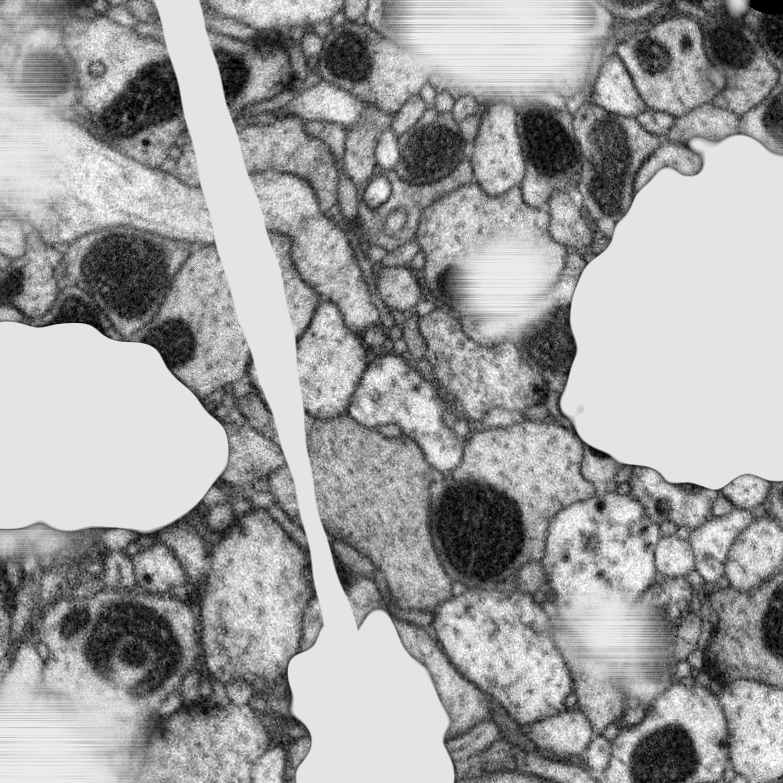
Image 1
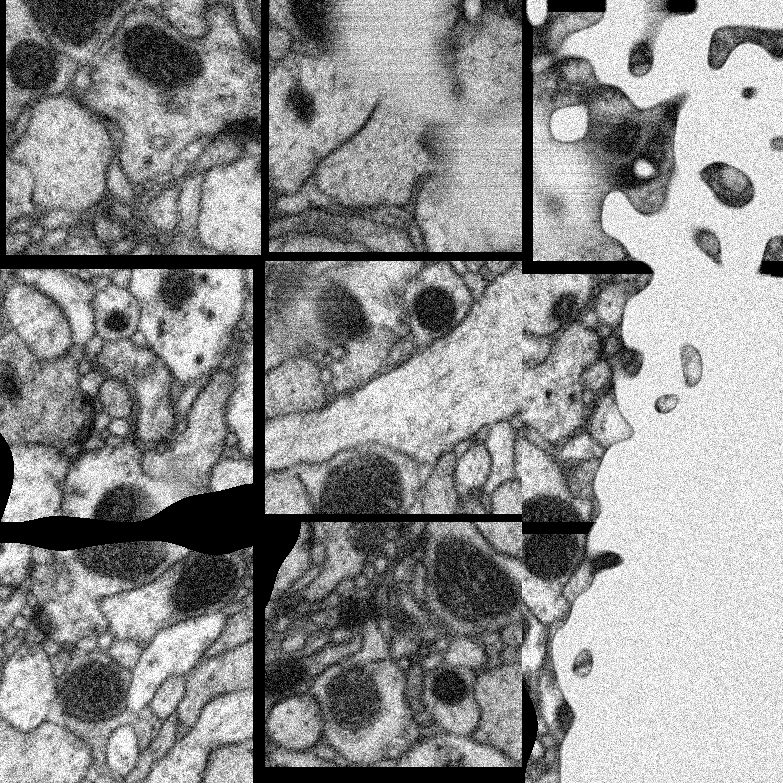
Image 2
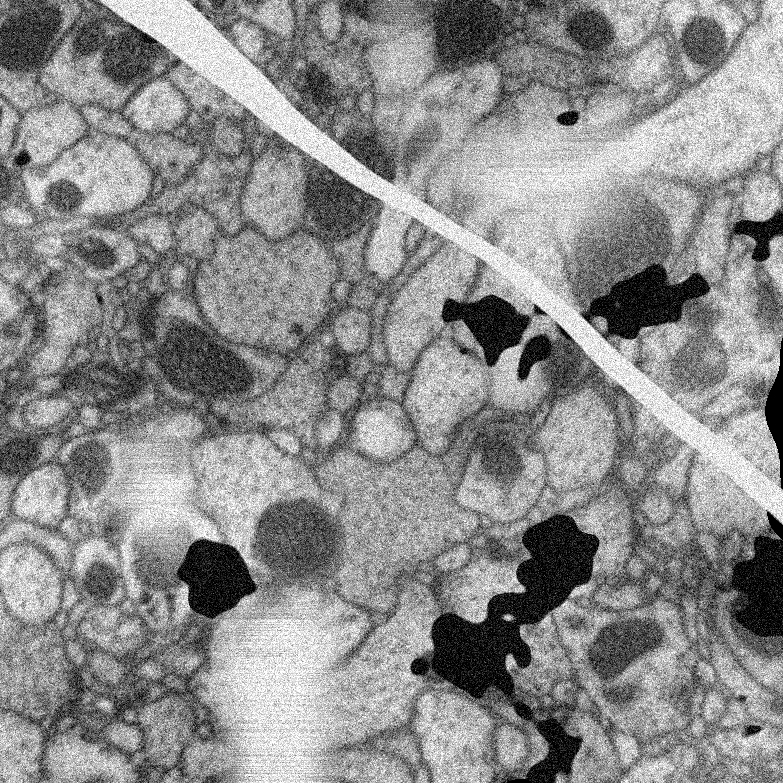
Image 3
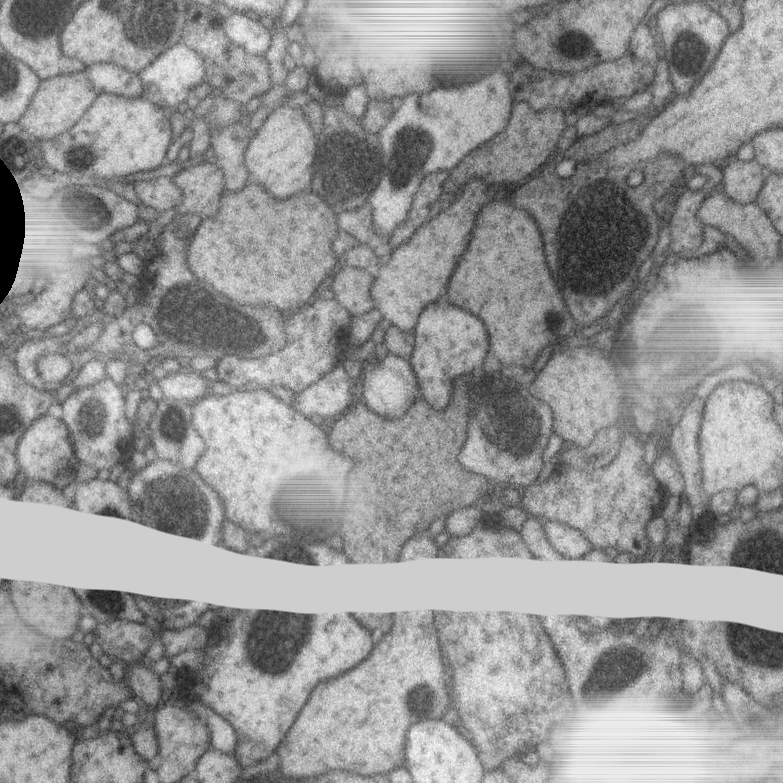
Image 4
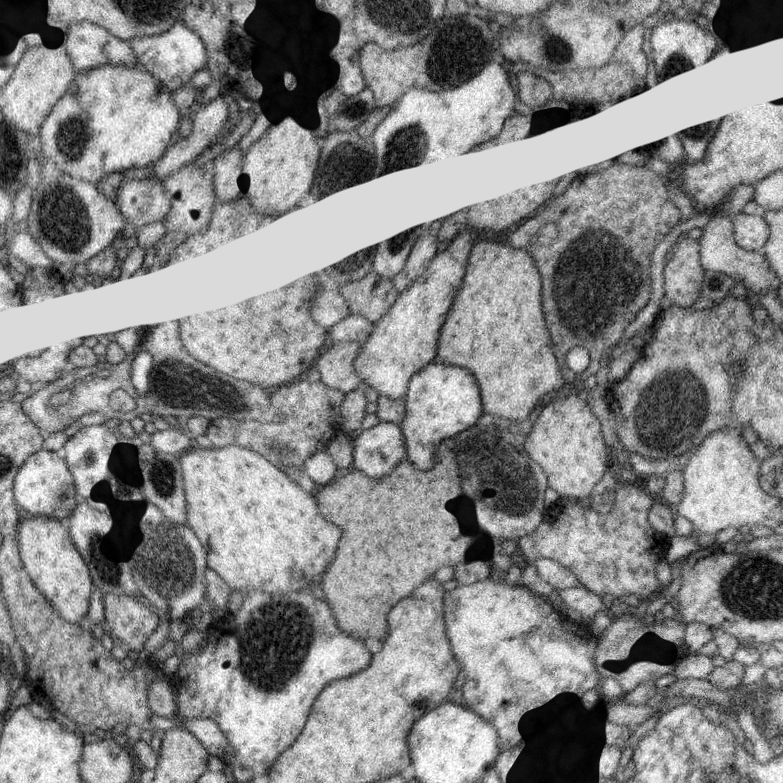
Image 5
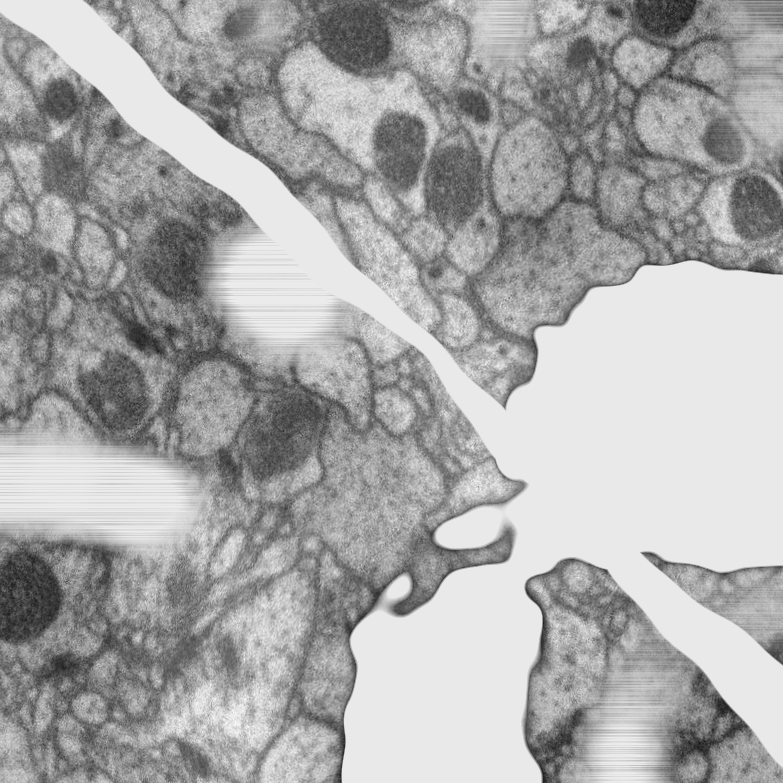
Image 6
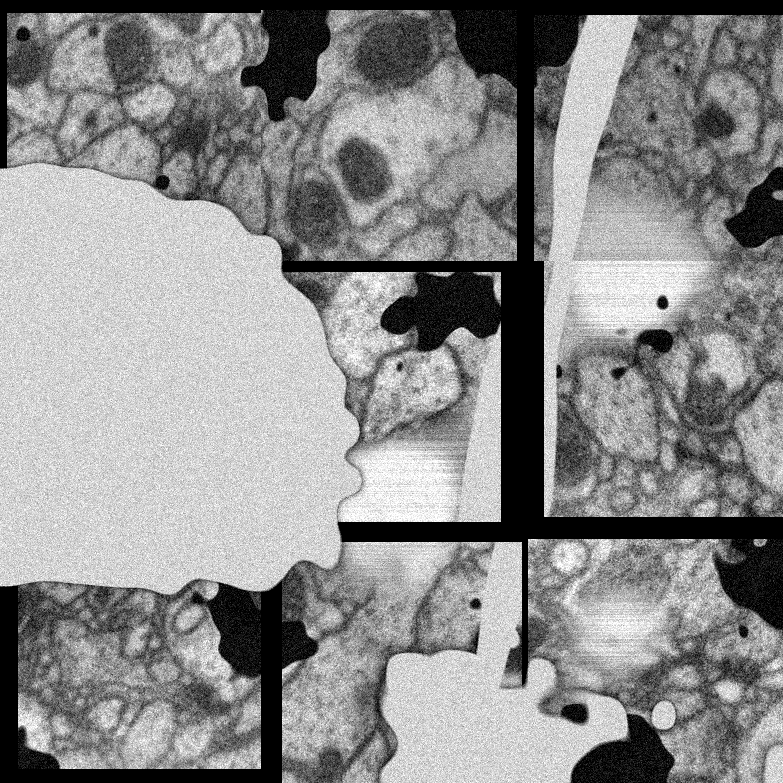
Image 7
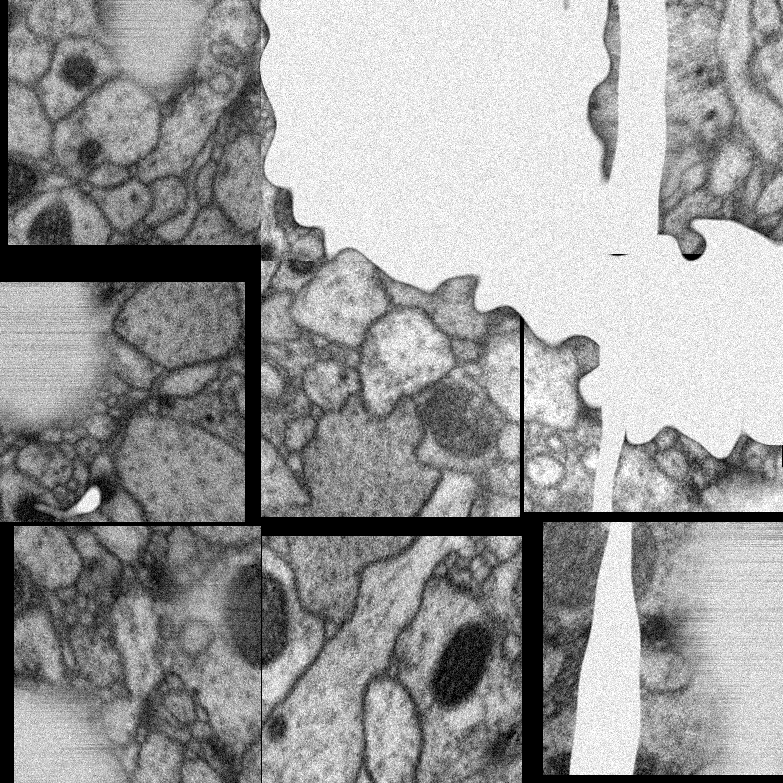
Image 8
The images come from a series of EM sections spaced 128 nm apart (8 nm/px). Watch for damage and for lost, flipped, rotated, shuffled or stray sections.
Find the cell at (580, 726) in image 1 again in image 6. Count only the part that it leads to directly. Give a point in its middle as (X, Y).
(574, 774)

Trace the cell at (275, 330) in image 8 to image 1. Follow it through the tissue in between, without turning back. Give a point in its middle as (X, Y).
(397, 289)

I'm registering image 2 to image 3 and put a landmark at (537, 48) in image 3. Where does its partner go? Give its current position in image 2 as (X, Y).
(282, 322)

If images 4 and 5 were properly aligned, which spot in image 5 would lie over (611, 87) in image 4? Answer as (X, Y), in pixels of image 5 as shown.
(602, 96)

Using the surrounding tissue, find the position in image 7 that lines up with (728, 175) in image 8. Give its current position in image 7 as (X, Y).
(709, 216)

